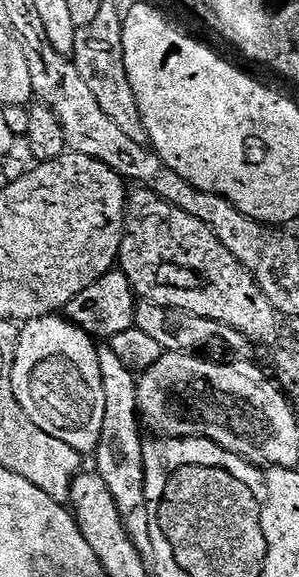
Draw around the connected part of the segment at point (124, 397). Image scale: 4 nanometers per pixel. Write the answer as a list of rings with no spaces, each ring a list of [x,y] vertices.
[[[110,346],[99,349],[101,373],[104,374],[104,390],[107,399],[105,420],[96,452],[96,473],[104,478],[129,537],[134,534],[134,502],[145,504],[146,466],[144,447],[138,442],[138,380],[131,368],[125,366],[118,351]]]

